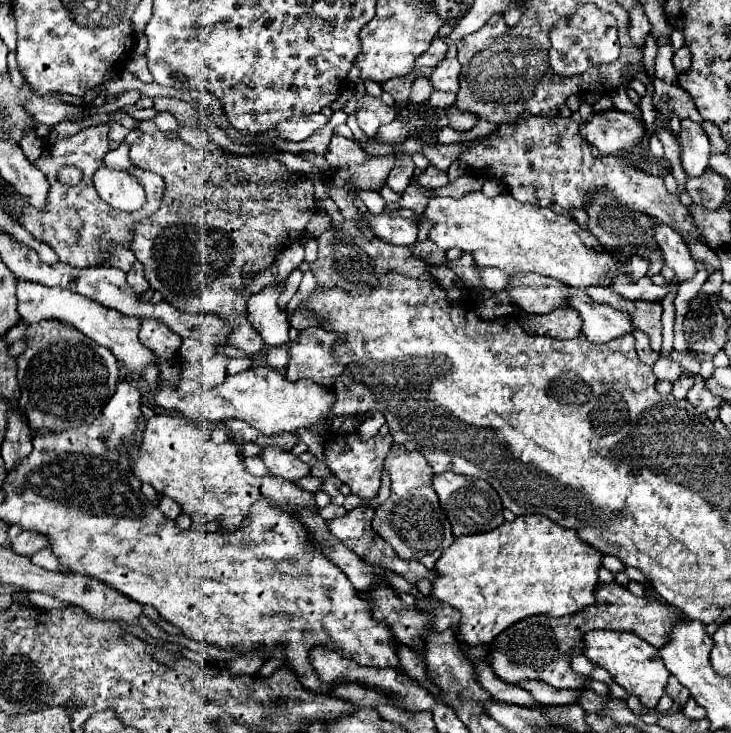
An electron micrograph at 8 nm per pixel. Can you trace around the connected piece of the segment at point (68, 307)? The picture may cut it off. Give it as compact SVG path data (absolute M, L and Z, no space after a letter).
M18 279L16 289L18 289L16 291L18 313L28 325L40 323L44 319L54 319L64 325L70 325L70 327L78 329L80 333L84 333L86 337L90 337L92 341L96 341L98 345L108 347L114 353L114 357L120 363L124 363L126 371L132 375L140 375L148 363L156 361L156 355L138 341L136 327L140 327L140 323L136 323L136 319L128 319L128 315L122 315L114 309L106 309L100 303L92 303L90 299L84 299L62 287L46 287L46 285L34 283L34 281Z

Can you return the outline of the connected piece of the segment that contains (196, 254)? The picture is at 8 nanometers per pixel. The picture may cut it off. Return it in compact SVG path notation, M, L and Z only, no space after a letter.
M154 119L140 123L140 135L130 145L130 159L136 167L148 169L162 175L166 189L160 209L140 219L134 225L134 239L130 249L142 265L144 275L150 287L164 295L164 301L174 309L190 315L210 313L230 325L230 333L224 343L236 347L244 353L246 359L254 359L260 351L266 349L266 343L260 333L246 319L246 295L240 295L238 289L252 283L252 279L270 269L276 255L284 251L290 243L306 235L306 225L316 213L314 185L304 173L290 171L282 161L270 155L238 155L224 151L222 147L208 143L208 147L196 149L184 143L180 137L166 137L154 123Z

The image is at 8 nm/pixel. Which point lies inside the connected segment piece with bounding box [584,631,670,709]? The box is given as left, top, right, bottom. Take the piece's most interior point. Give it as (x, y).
(635, 665)

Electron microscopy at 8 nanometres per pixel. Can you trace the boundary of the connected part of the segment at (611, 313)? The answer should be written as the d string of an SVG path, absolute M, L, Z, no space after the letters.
M568 287L568 305L580 313L584 321L582 333L592 343L604 343L604 341L622 337L632 331L632 321L628 319L628 315L608 305L594 303L586 295L586 291L578 287Z

